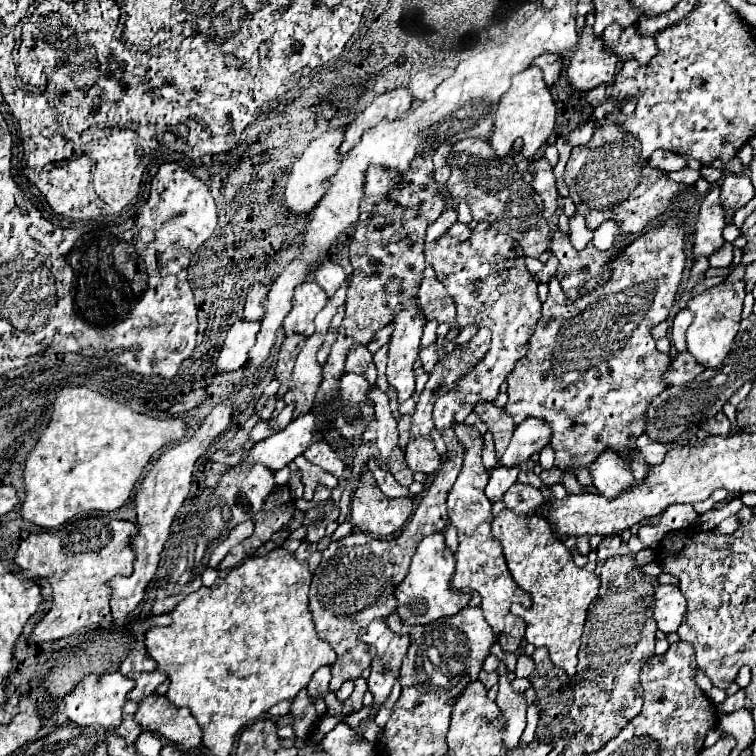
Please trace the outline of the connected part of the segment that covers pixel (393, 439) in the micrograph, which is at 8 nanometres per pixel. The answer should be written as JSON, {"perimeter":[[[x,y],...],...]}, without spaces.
{"perimeter":[[[372,388],[368,392],[368,402],[374,406],[374,420],[366,426],[366,432],[374,436],[374,442],[380,450],[380,462],[386,464],[392,448],[398,444],[398,430],[396,430],[396,420],[392,416],[388,396],[380,388]]]}

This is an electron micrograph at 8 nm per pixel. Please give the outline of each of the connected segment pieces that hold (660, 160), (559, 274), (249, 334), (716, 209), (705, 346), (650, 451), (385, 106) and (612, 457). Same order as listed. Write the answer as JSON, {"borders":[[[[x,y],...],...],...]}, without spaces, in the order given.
{"borders":[[[[658,150],[658,152],[654,152],[654,156],[650,156],[650,166],[664,170],[664,172],[678,172],[678,170],[686,168],[686,160],[678,154]]],[[[560,230],[554,232],[554,238],[550,242],[552,254],[560,260],[560,266],[556,270],[556,278],[562,284],[562,290],[566,296],[574,298],[582,290],[594,288],[594,284],[602,284],[606,276],[610,276],[610,260],[618,258],[620,248],[610,248],[606,252],[596,250],[592,244],[588,244],[584,250],[574,250],[568,236]]],[[[236,320],[232,324],[218,356],[218,372],[232,372],[248,362],[248,352],[254,346],[258,330],[260,322]]],[[[714,186],[700,204],[700,214],[694,230],[694,262],[700,256],[712,256],[716,250],[724,246],[722,228],[724,228],[724,212],[718,204],[720,186]]],[[[724,282],[720,286],[712,286],[706,292],[694,296],[688,302],[688,308],[694,312],[694,322],[686,332],[686,342],[688,342],[688,352],[704,366],[704,368],[716,368],[732,348],[734,336],[740,328],[740,314],[742,314],[742,302],[744,302],[744,292],[746,282]]],[[[642,434],[638,438],[638,452],[648,460],[648,464],[662,464],[664,456],[674,448],[672,442],[656,442]]],[[[396,88],[392,92],[386,92],[378,96],[352,124],[348,124],[348,130],[344,134],[344,142],[340,146],[340,152],[348,152],[358,144],[362,134],[370,128],[374,128],[382,120],[396,120],[404,116],[412,108],[412,92],[408,88]]],[[[610,450],[598,456],[598,460],[594,462],[594,468],[590,468],[590,474],[594,478],[594,486],[608,500],[612,500],[614,496],[620,496],[622,492],[638,484],[636,478],[632,476],[630,464]]]]}

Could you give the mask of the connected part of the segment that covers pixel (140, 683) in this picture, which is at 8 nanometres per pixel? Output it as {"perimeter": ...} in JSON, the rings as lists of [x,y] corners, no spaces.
{"perimeter":[[[136,672],[134,676],[134,682],[136,682],[136,688],[130,692],[130,700],[142,700],[142,698],[146,698],[146,696],[150,696],[150,694],[154,694],[156,692],[156,688],[168,678],[164,672]]]}

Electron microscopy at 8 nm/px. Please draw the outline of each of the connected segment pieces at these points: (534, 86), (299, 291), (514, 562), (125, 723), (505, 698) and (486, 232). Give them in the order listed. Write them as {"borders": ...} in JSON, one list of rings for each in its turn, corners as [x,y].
{"borders":[[[[530,66],[528,70],[514,76],[512,86],[508,88],[508,92],[502,96],[498,104],[494,120],[496,120],[496,126],[488,142],[498,152],[498,156],[508,156],[514,140],[522,138],[524,140],[522,154],[524,158],[532,158],[536,150],[548,140],[556,124],[556,104],[554,104],[548,84],[544,82],[544,74],[538,66]]],[[[302,282],[298,284],[294,298],[292,298],[292,310],[284,318],[284,330],[286,334],[314,334],[314,316],[320,312],[320,308],[328,302],[326,292],[316,282]]],[[[506,508],[494,518],[492,532],[502,542],[512,578],[532,596],[532,608],[522,616],[526,622],[526,642],[546,646],[554,666],[562,668],[568,676],[574,676],[582,628],[588,606],[598,596],[600,578],[594,572],[574,564],[570,550],[558,536],[554,536],[550,522],[544,516],[516,514]]],[[[126,714],[124,720],[122,720],[122,724],[118,728],[114,728],[112,732],[118,732],[128,744],[134,744],[136,738],[142,734],[142,726],[134,720],[132,714]]],[[[500,660],[498,670],[500,674],[500,690],[496,696],[496,704],[502,708],[502,714],[506,716],[506,746],[512,748],[512,744],[516,744],[526,728],[526,710],[528,710],[528,702],[522,696],[522,692],[514,692],[512,684],[508,680],[508,672],[506,672],[506,664]]],[[[478,222],[466,242],[444,234],[436,242],[426,244],[424,254],[426,262],[434,268],[438,282],[456,302],[458,324],[462,328],[466,324],[478,324],[492,330],[492,344],[484,360],[480,360],[470,376],[458,382],[456,390],[450,392],[454,406],[462,412],[458,418],[466,418],[478,402],[492,402],[498,396],[500,384],[512,372],[516,362],[528,354],[528,340],[540,318],[540,300],[536,292],[538,280],[534,280],[534,274],[528,272],[524,262],[504,262],[520,260],[524,258],[524,252],[516,252],[514,238],[510,240],[510,236],[502,236],[490,222]]]]}

